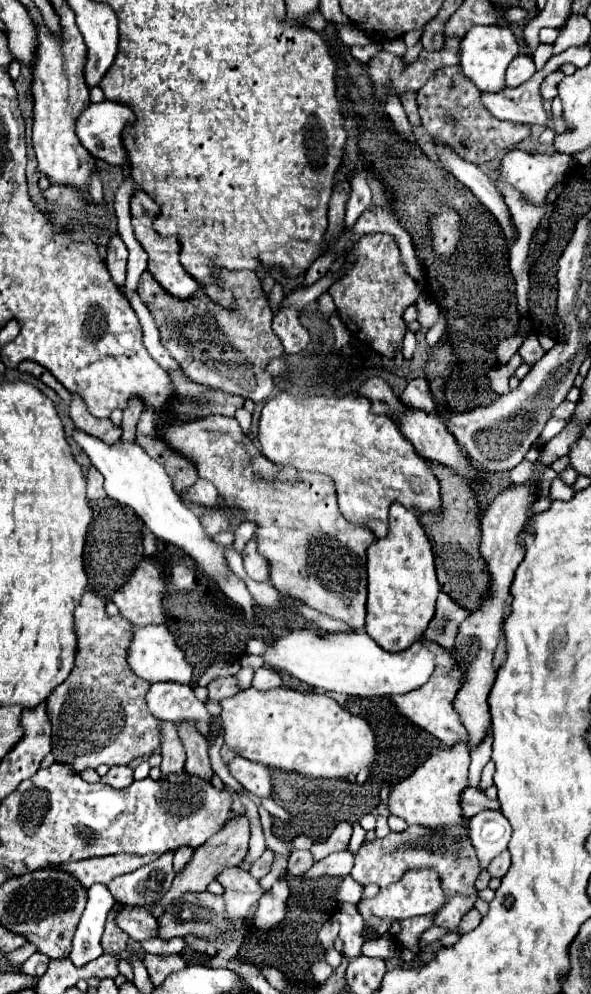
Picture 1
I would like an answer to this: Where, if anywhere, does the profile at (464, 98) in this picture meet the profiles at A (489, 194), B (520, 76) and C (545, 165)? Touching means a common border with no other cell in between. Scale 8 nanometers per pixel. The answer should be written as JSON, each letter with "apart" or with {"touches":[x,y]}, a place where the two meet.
{"A":{"touches":[456,154]},"B":"apart","C":{"touches":[506,151]}}

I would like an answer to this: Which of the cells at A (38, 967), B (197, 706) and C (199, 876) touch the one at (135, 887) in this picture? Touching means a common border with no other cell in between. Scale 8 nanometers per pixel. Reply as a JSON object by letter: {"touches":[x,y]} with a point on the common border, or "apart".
{"A":"apart","B":"apart","C":{"touches":[168,889]}}

